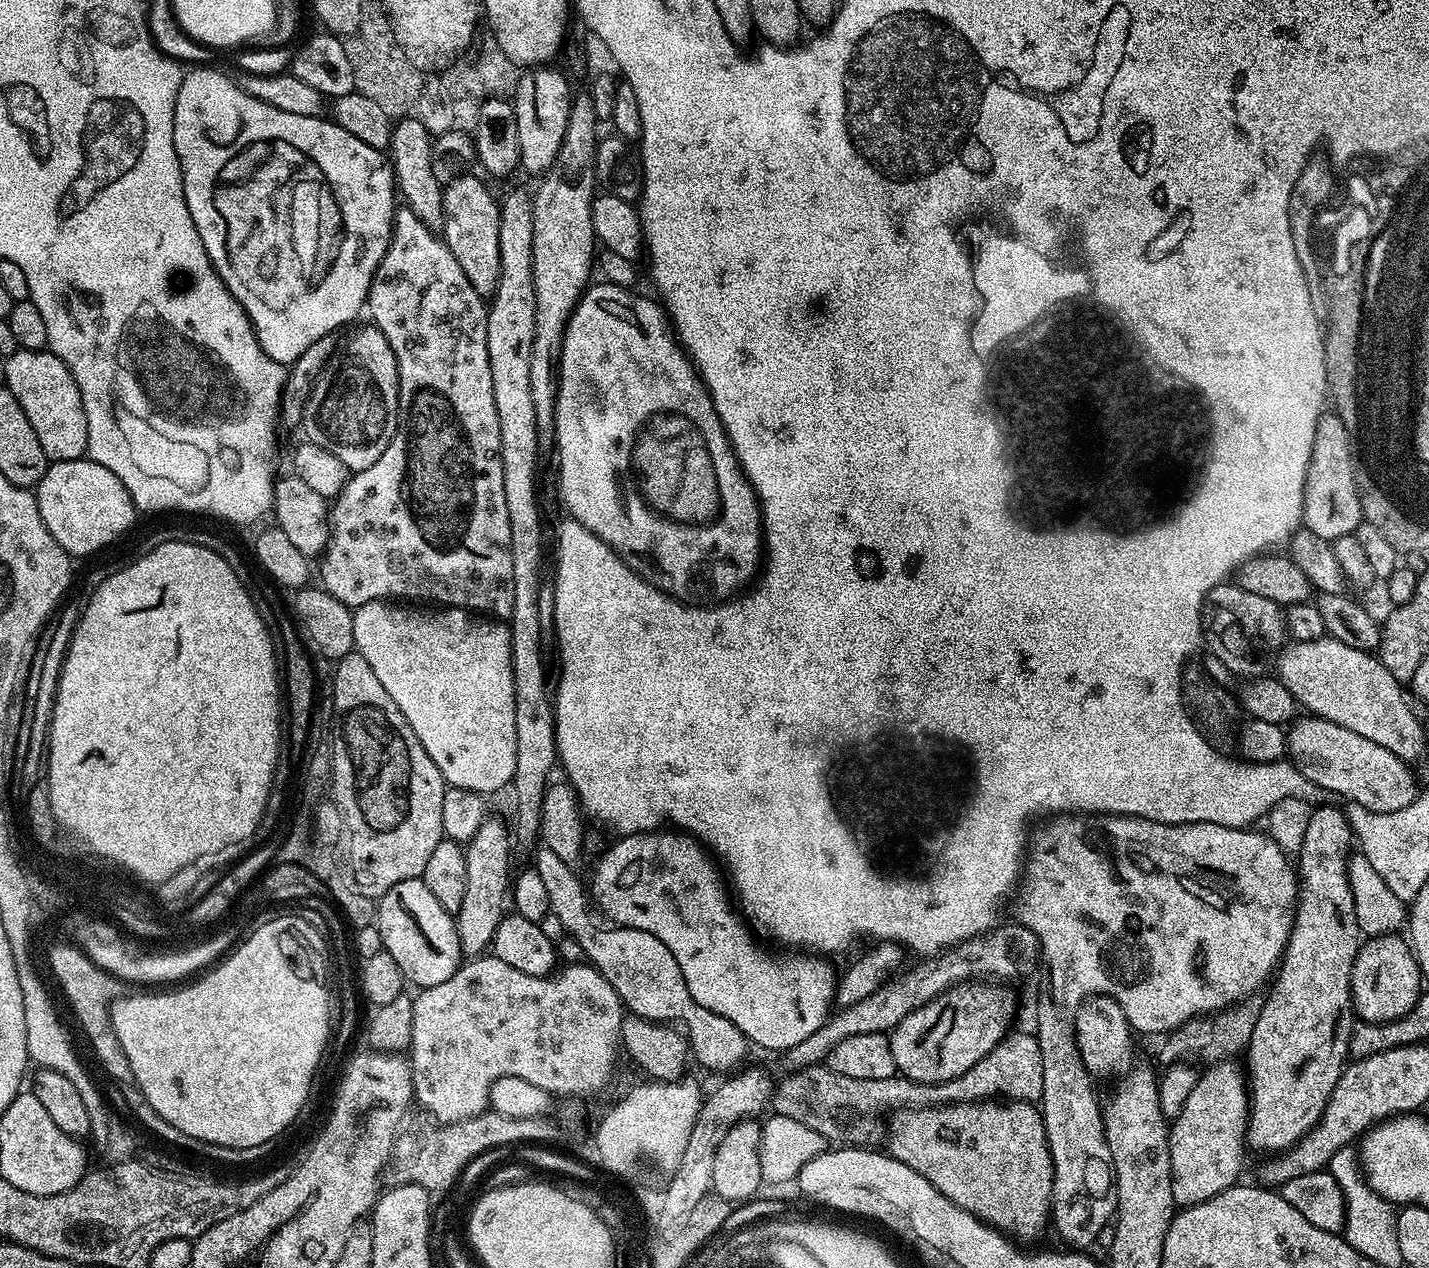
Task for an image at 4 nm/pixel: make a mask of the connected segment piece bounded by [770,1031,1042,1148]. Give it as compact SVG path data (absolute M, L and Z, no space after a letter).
M1031 1031L1015 1032L1005 1036L998 1046L994 1046L994 1050L990 1050L986 1058L974 1062L974 1066L970 1066L966 1074L950 1078L941 1084L919 1084L899 1074L890 1078L846 1078L844 1074L837 1074L827 1066L792 1070L781 1084L779 1081L775 1085L770 1108L775 1115L802 1122L833 1145L867 1148L879 1145L876 1143L885 1139L886 1117L902 1108L936 1108L940 1104L970 1104L993 1098L1003 1098L1008 1102L1036 1102L1042 1094L1042 1050Z

